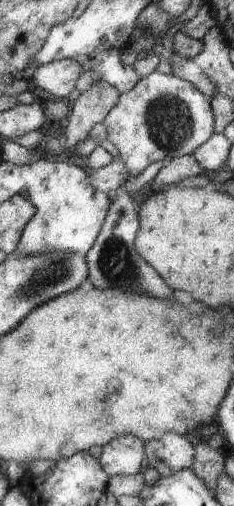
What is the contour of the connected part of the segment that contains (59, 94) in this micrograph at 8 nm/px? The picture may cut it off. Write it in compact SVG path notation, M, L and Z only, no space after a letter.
M71 59L43 63L33 71L33 82L35 86L49 92L51 97L67 100L69 93L75 90L77 79L86 68L87 65Z

